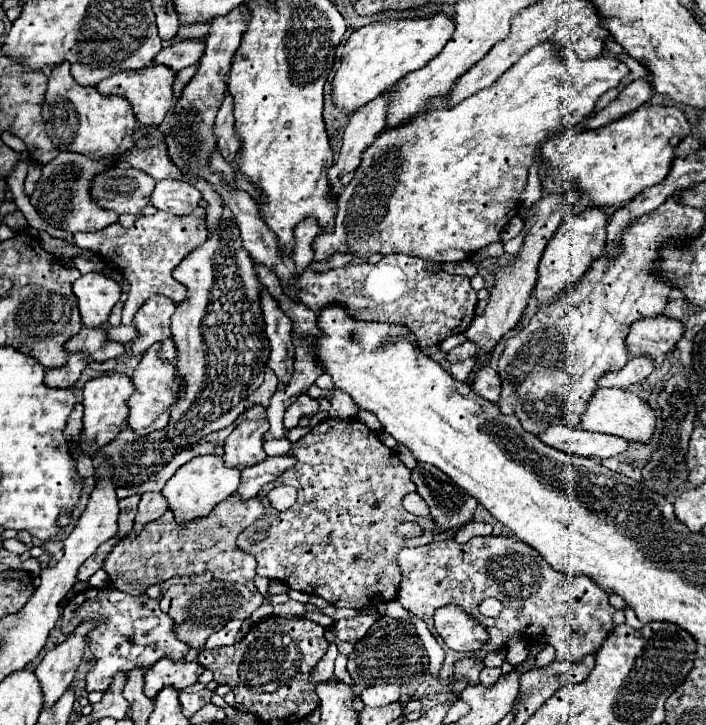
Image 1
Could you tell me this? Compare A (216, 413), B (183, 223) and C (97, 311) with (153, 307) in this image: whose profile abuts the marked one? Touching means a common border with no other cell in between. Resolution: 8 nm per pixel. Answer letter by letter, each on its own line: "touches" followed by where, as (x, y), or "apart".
A: touches (172, 335)
B: touches (148, 298)
C: apart

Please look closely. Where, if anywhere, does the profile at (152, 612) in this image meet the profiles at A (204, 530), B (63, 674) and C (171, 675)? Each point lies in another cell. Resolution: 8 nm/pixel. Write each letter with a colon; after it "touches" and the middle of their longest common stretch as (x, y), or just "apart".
A: touches (127, 592)
B: touches (90, 629)
C: touches (166, 658)

